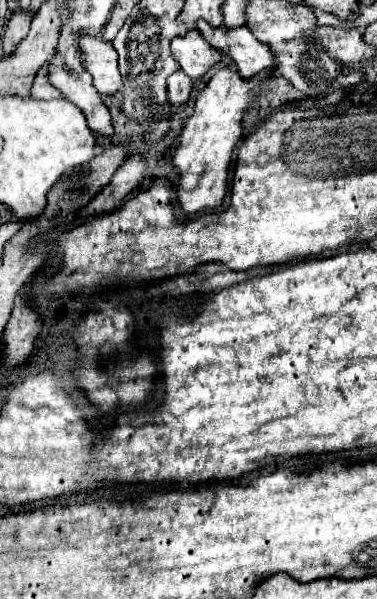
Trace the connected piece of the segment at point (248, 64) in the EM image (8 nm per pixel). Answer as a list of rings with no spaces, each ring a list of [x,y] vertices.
[[[202,20],[202,22],[198,22],[198,32],[212,48],[216,48],[216,50],[224,52],[228,58],[232,58],[234,64],[238,66],[238,74],[242,74],[242,78],[246,78],[246,80],[258,76],[260,72],[276,70],[274,54],[272,54],[270,46],[256,40],[254,34],[246,26],[234,28],[234,30],[212,28],[210,24],[206,24]]]

